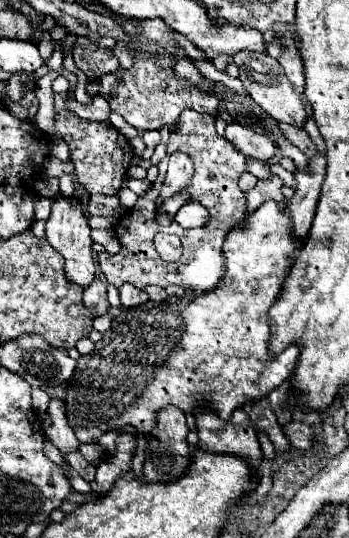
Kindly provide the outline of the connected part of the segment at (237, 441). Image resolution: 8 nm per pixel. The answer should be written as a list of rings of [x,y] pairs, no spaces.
[[[240,408],[224,422],[212,410],[200,410],[196,416],[196,430],[198,430],[198,446],[206,452],[216,454],[236,454],[248,458],[250,466],[256,470],[260,466],[262,450],[254,432],[254,426],[248,414]]]

